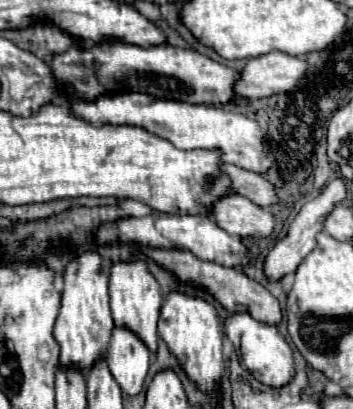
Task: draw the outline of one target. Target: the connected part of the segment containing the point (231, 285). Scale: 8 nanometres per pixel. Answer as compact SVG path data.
M142 249L142 253L152 257L162 267L170 269L180 281L210 291L222 303L222 307L230 313L246 311L248 315L252 315L254 319L258 319L260 323L266 323L266 325L278 325L282 321L282 311L278 305L278 299L266 287L262 287L254 279L246 277L244 271L240 271L240 269L228 269L228 267L222 267L212 261L202 261L194 253L180 251L180 249Z

